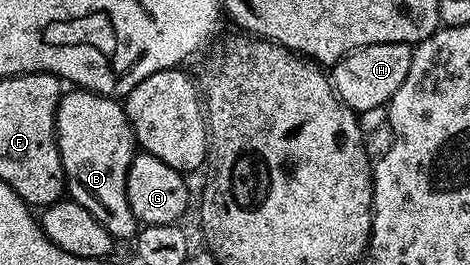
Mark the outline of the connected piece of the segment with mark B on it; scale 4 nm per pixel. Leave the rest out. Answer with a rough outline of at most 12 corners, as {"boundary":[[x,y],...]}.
{"boundary":[[115,97],[58,103],[66,192],[133,241],[126,175],[134,131]]}

